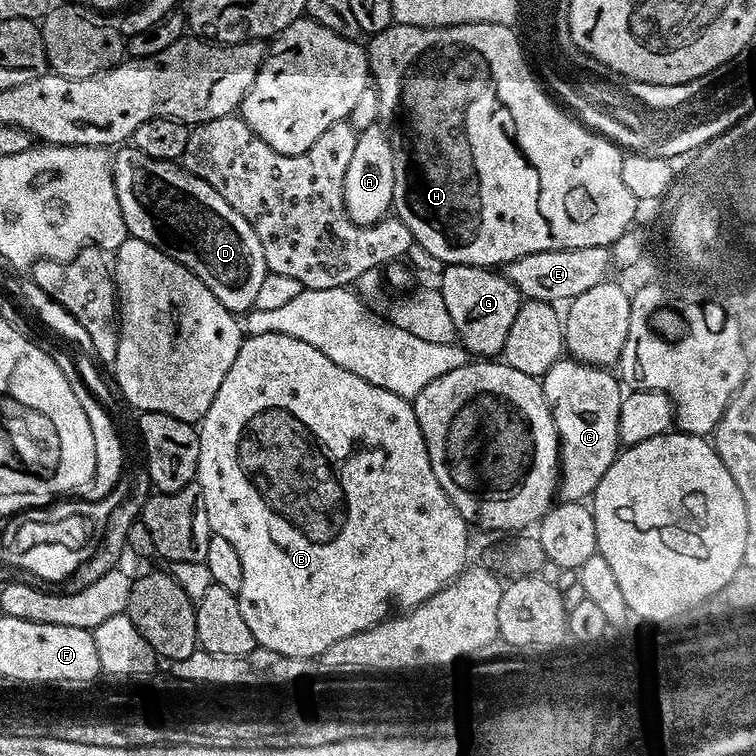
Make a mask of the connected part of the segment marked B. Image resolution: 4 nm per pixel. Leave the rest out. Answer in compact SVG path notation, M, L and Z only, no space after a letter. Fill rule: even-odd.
M258 334L241 339L238 358L234 358L234 366L226 370L226 378L222 378L222 386L218 386L218 394L214 394L214 402L210 402L210 410L198 421L198 435L200 445L198 446L198 466L196 467L195 483L200 485L202 498L206 502L206 518L210 518L210 526L215 535L226 538L234 550L238 550L238 558L242 558L242 586L238 593L242 618L246 618L246 626L250 626L250 634L254 634L257 645L266 650L277 651L280 655L288 655L290 658L310 658L321 656L324 650L359 631L374 627L381 620L387 620L393 614L403 613L405 610L417 608L426 598L430 598L438 590L442 590L451 580L455 580L461 572L465 571L468 560L468 531L470 525L467 520L458 514L454 502L442 490L438 478L434 478L434 470L430 466L430 454L426 450L426 442L422 438L422 430L418 426L416 411L405 397L398 394L390 394L390 390L382 390L382 386L374 386L366 382L366 378L358 378L358 374L350 374L350 370L342 370L322 350L314 350L310 342L302 342L298 338L290 338L290 334Z

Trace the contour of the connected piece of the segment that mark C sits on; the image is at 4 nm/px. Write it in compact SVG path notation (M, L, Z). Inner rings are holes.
M562 358L554 362L554 366L550 366L550 370L546 370L542 377L544 397L552 411L560 439L558 496L563 503L579 504L587 501L621 451L618 410L622 384L610 373L608 368L597 368L594 364Z

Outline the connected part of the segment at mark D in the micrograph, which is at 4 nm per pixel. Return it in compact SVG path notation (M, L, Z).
M124 146L120 153L110 160L112 165L112 181L114 190L118 194L118 206L122 210L122 218L128 227L128 235L133 240L141 240L158 250L162 250L170 258L174 258L182 266L186 266L197 276L203 284L230 310L233 314L247 314L256 307L258 290L262 286L262 278L268 276L266 254L262 250L262 242L258 242L258 234L202 178L190 174L179 163L170 160L155 160L148 157L133 146Z

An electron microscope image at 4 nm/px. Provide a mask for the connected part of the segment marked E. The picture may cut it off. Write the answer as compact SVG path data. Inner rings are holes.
M582 246L581 248L563 248L562 250L542 250L538 254L526 254L503 265L503 275L516 287L524 300L541 300L547 304L559 305L560 300L571 302L578 294L586 294L590 286L605 283L607 272L612 268L612 254L602 246Z

